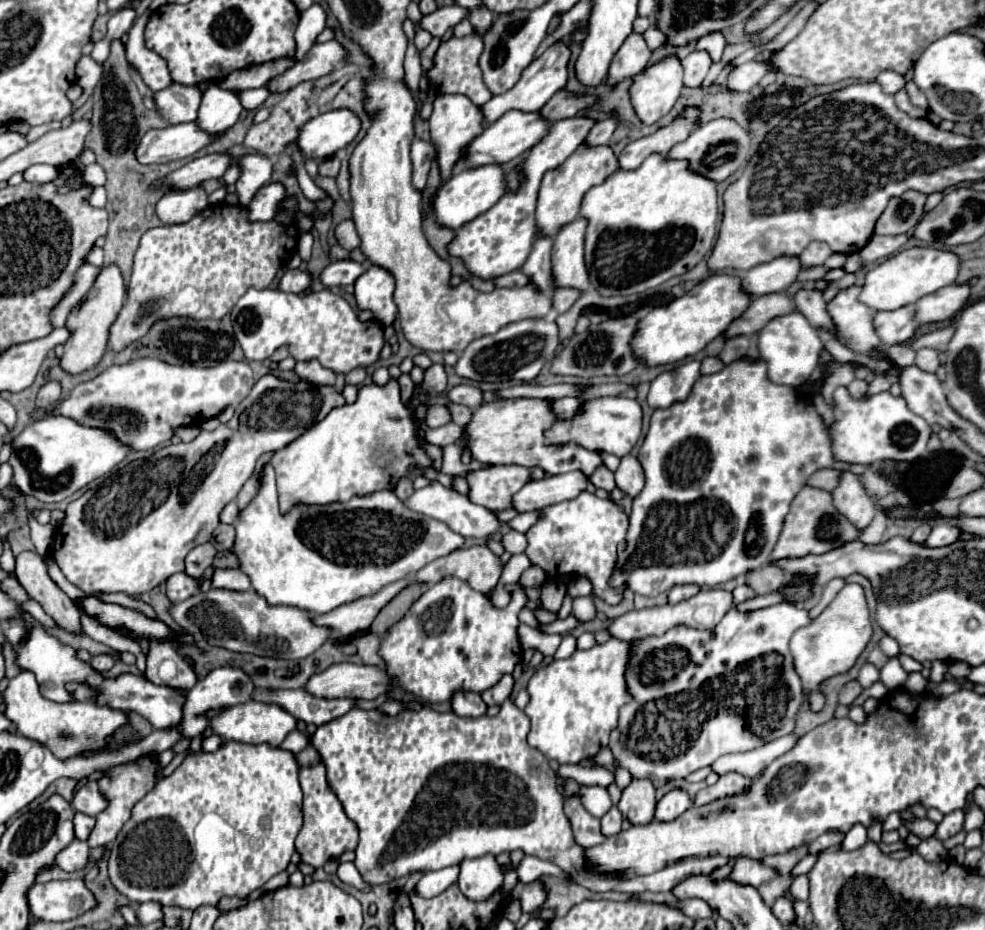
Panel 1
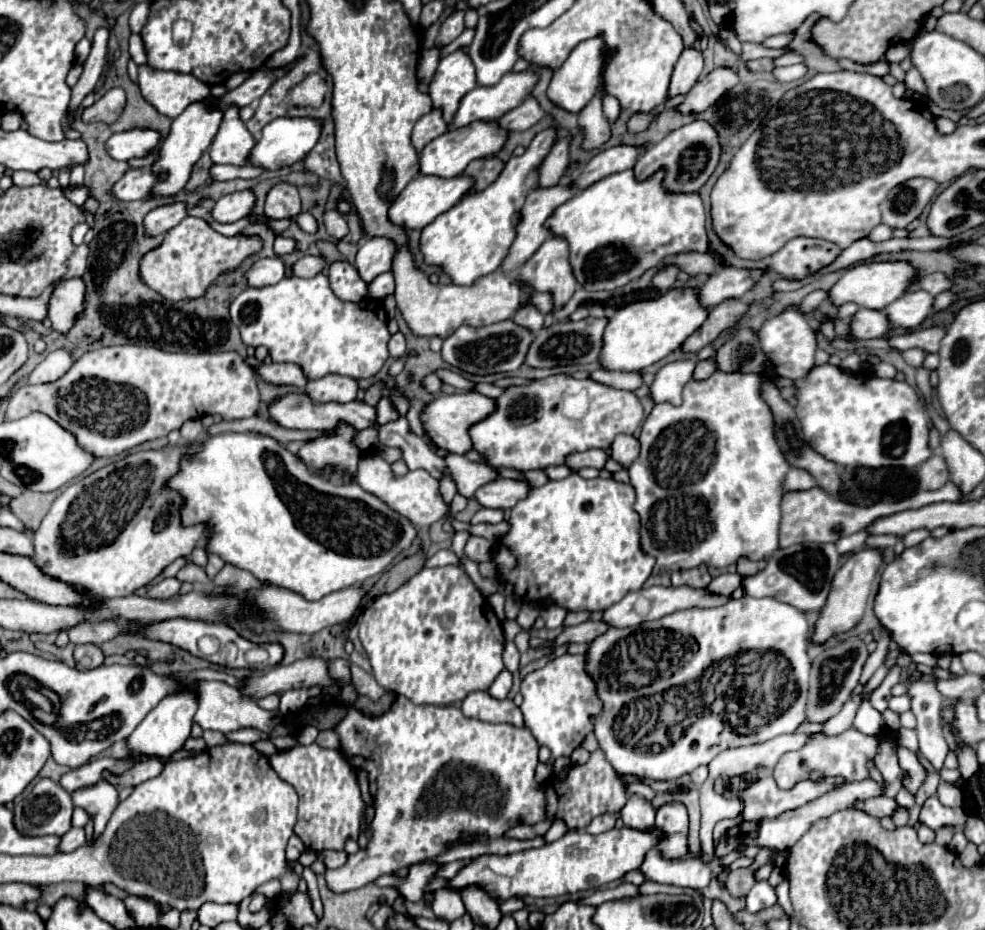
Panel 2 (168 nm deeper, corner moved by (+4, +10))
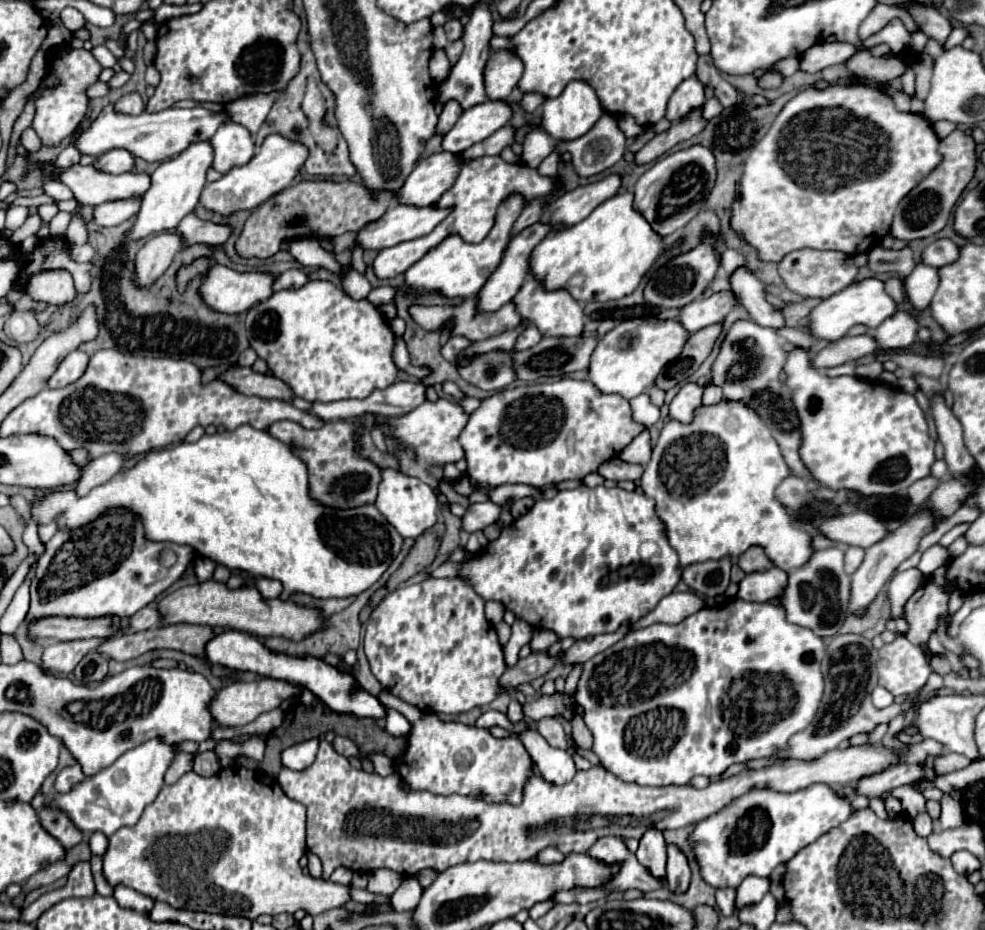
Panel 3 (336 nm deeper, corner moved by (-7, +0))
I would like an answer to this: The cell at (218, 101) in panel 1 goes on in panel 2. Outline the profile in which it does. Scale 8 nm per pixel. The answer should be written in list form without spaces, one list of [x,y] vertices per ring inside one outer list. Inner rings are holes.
[[[207,96],[207,98],[203,98],[203,100],[195,102],[195,104],[189,104],[185,108],[185,112],[179,114],[173,120],[171,130],[169,130],[167,138],[163,140],[163,144],[161,144],[159,160],[151,166],[151,170],[155,174],[167,172],[167,180],[155,184],[155,188],[151,190],[153,194],[171,196],[171,194],[177,194],[179,190],[183,190],[183,186],[189,180],[189,174],[191,174],[193,166],[197,164],[197,160],[201,158],[201,154],[211,146],[211,140],[215,138],[215,132],[219,130],[221,122],[223,122],[223,110],[219,108],[215,96]]]

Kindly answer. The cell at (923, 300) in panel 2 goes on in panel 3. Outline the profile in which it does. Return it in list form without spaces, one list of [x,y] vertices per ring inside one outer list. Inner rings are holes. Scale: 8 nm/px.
[[[896,312],[874,330],[874,340],[880,350],[900,350],[916,340],[916,330],[918,322],[912,312]]]

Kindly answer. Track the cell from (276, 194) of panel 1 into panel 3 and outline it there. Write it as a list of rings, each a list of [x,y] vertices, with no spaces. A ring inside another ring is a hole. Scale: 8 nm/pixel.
[[[188,214],[178,226],[176,234],[182,240],[182,248],[194,246],[194,244],[222,244],[230,236],[230,226],[220,226],[214,222],[204,222],[196,218],[196,214]]]

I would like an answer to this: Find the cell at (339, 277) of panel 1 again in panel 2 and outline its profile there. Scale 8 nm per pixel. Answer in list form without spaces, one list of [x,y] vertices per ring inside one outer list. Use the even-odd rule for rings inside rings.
[[[303,256],[301,260],[297,260],[293,264],[293,270],[295,270],[295,276],[313,278],[313,276],[321,274],[325,266],[327,266],[327,262],[323,256]]]

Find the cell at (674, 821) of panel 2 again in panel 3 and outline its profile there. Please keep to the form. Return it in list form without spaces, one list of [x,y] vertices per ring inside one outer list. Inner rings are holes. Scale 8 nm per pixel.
[[[668,846],[668,874],[666,874],[666,886],[674,894],[682,894],[690,886],[690,868],[686,856],[676,848]]]

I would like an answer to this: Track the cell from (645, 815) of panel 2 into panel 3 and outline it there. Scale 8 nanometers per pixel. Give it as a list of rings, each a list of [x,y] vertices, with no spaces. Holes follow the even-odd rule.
[[[648,830],[640,838],[640,848],[636,852],[636,858],[642,866],[648,868],[648,872],[664,880],[666,878],[666,842],[660,830]]]

